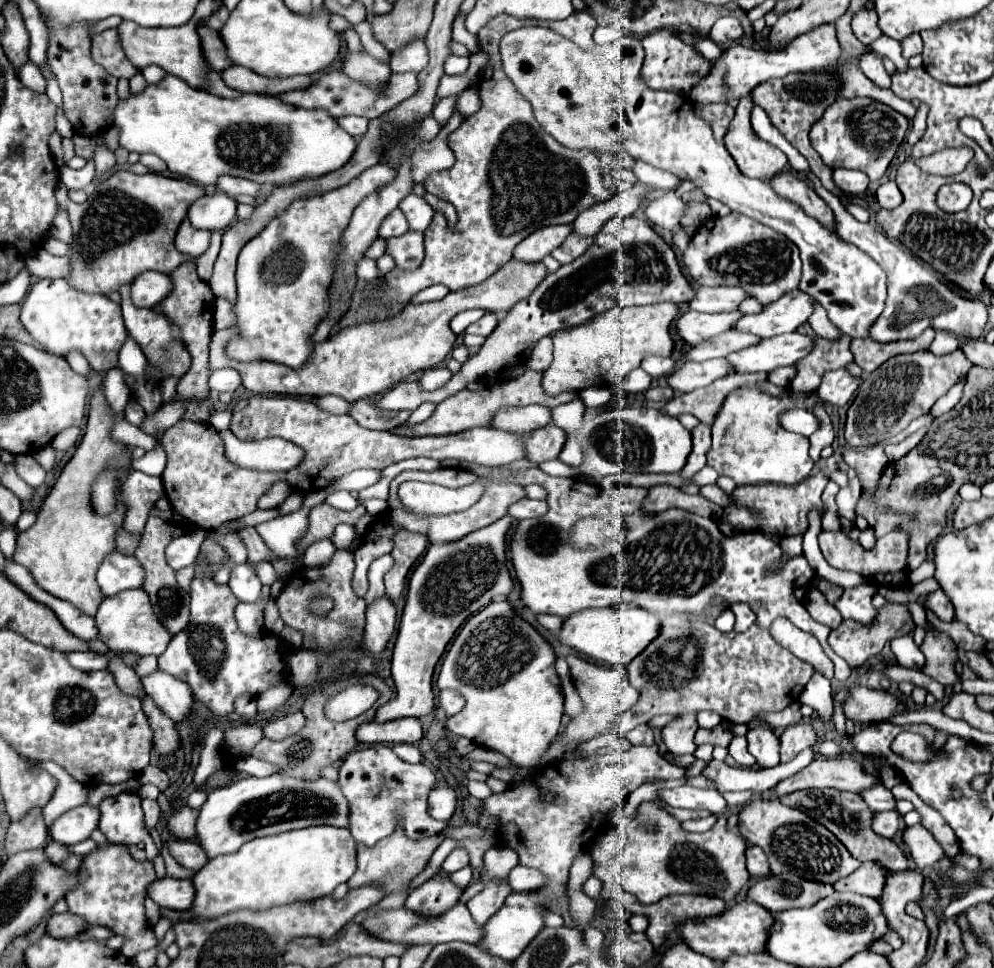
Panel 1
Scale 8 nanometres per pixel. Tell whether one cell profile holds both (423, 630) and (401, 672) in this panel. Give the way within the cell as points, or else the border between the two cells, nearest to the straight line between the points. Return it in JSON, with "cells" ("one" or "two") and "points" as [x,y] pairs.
{"cells":"one","points":[[424,658]]}

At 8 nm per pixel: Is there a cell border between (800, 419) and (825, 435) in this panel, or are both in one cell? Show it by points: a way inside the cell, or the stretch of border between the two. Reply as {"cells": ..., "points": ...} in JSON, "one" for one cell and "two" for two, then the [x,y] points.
{"cells":"two","points":[[809,437],[812,434],[814,434],[814,432],[817,432],[821,426],[821,420],[811,411]]}

